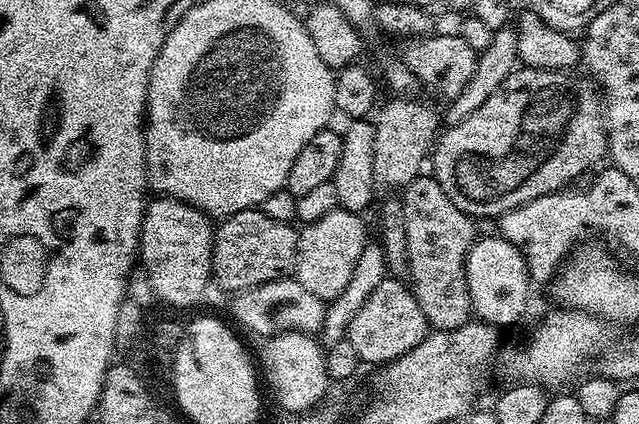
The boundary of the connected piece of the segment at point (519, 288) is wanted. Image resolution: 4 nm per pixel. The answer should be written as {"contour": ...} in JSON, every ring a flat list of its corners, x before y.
{"contour":[[493,234,479,237,467,256,467,286,470,290,473,313,495,328,516,323,526,312,531,276,525,258,513,243]]}

